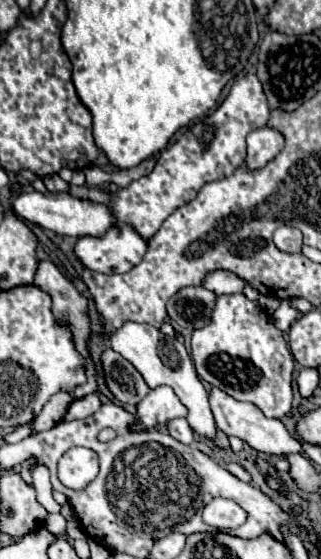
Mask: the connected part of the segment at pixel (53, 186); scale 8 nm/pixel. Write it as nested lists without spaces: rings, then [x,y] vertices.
[[[49,175],[43,179],[43,183],[47,185],[49,191],[69,191],[69,185],[59,175]]]

